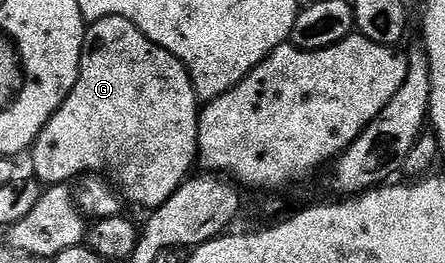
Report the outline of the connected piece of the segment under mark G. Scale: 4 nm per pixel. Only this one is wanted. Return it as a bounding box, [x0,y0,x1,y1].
[28,17,200,211]

